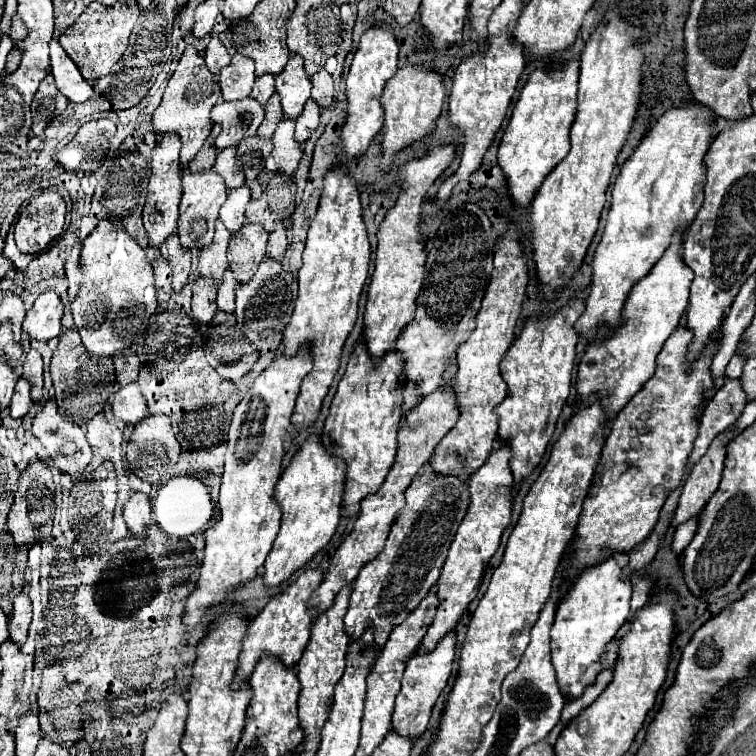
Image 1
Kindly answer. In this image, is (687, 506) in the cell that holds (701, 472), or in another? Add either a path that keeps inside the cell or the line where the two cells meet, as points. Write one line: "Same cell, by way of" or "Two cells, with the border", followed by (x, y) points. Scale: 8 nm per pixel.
Same cell, by way of (693, 478)

